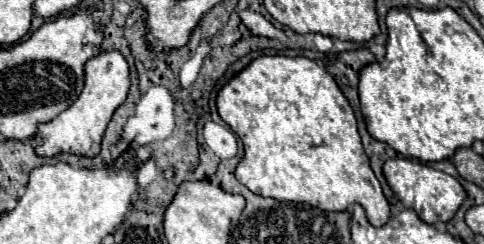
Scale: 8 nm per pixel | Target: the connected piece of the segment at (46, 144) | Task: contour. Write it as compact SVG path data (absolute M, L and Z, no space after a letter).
M100 52L100 56L94 56L84 66L86 82L82 94L76 98L76 102L60 112L52 122L38 124L38 130L34 138L40 140L36 144L36 154L42 158L52 158L64 152L94 158L100 152L100 140L102 134L112 118L112 112L126 100L130 78L128 78L128 62L120 52Z

